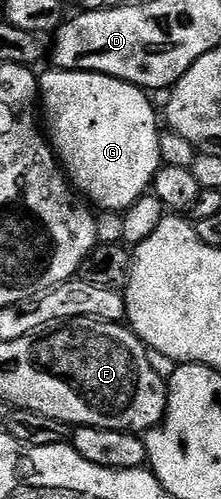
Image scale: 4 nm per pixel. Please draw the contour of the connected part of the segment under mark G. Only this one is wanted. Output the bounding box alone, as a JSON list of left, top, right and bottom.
[38,70,161,213]

